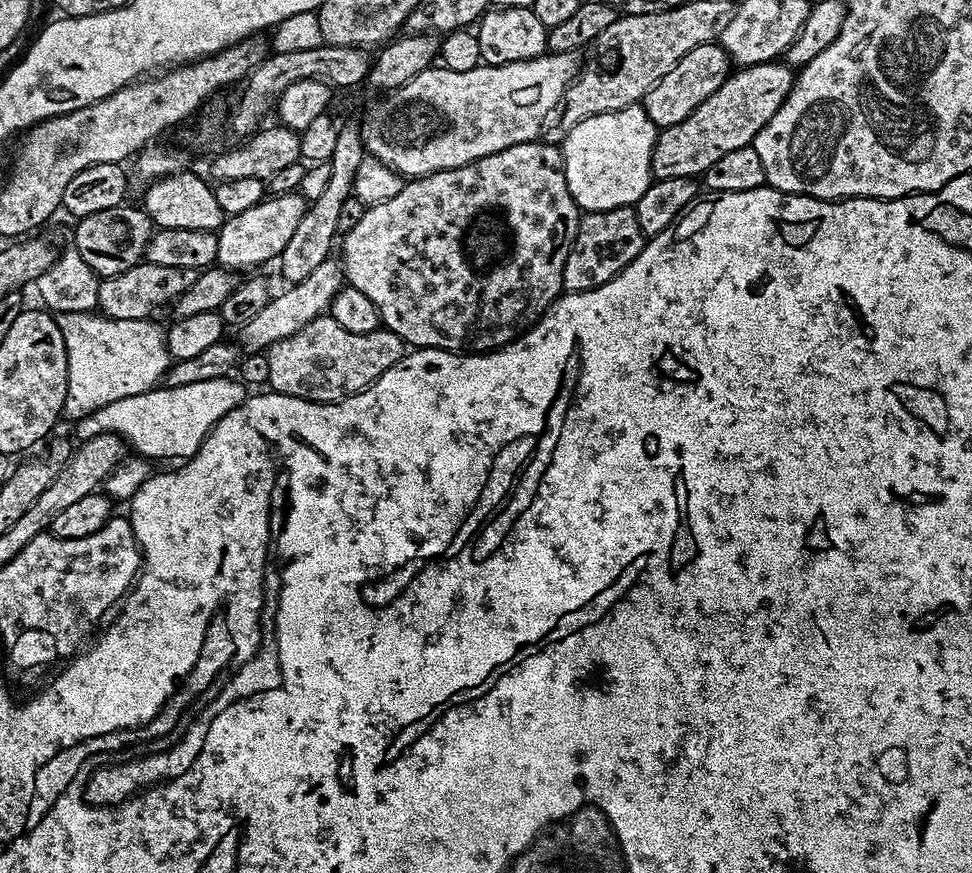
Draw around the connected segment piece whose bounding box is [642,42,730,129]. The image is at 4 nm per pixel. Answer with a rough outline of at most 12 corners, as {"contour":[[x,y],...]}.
{"contour":[[718,42],[694,46],[644,95],[657,129],[682,122],[722,82]]}

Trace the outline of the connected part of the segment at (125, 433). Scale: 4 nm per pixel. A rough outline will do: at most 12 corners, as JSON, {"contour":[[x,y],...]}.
{"contour":[[228,376],[157,386],[75,421],[152,462],[187,458],[245,398]]}

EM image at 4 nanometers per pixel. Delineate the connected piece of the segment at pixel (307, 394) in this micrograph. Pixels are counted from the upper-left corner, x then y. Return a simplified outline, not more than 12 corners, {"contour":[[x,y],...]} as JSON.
{"contour":[[325,314],[267,349],[267,387],[331,404],[405,354]]}

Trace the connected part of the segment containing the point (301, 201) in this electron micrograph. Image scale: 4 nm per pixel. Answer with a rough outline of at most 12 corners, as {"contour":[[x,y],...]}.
{"contour":[[269,195],[218,229],[219,267],[241,270],[286,250],[306,201]]}

